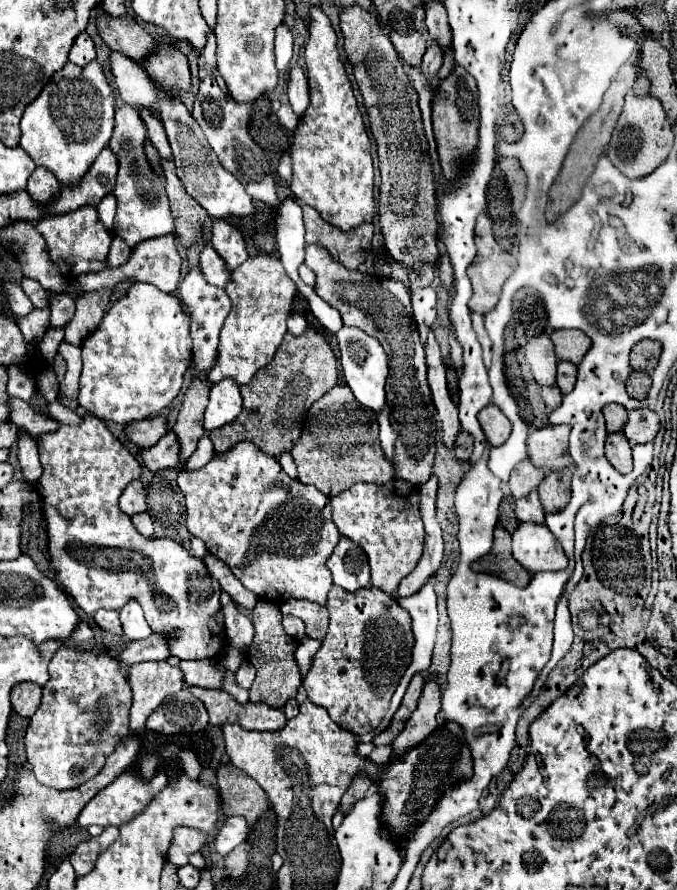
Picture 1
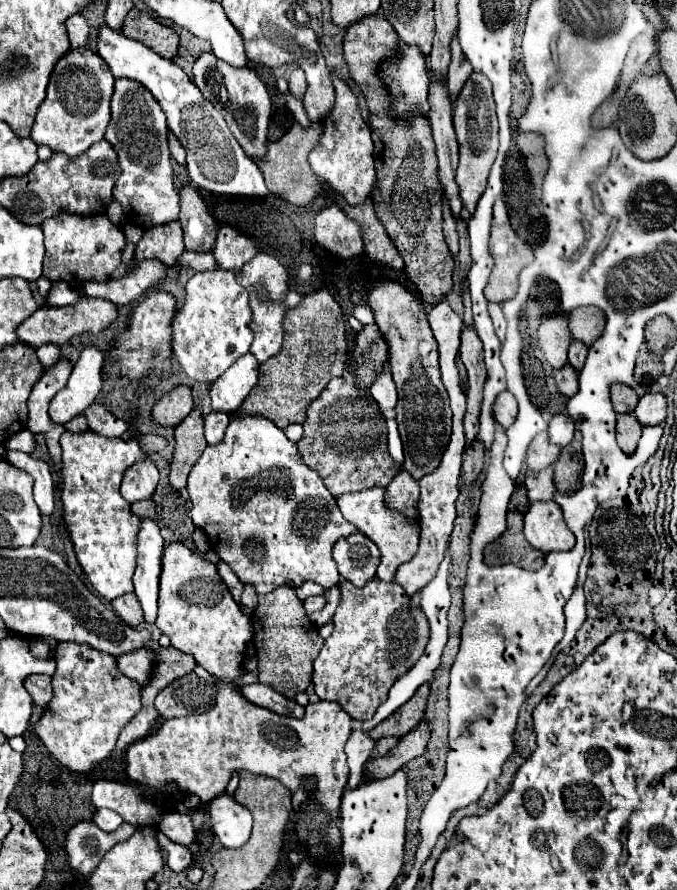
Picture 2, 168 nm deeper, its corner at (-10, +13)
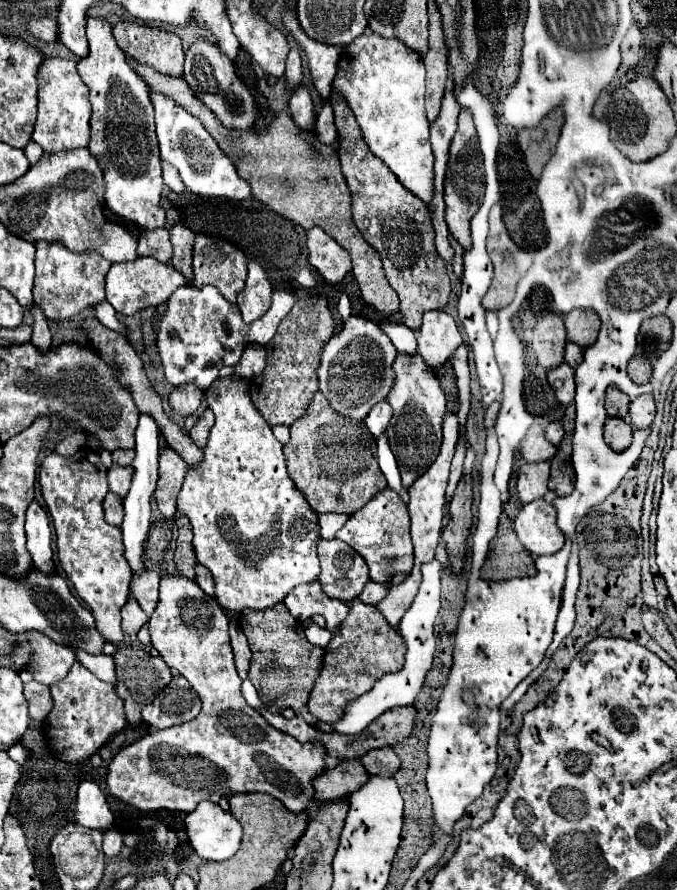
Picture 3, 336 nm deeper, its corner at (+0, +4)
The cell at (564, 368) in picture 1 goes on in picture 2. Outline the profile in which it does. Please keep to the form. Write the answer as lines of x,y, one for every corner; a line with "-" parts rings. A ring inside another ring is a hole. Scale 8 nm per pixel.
573,340
571,342
571,348
569,348
569,364
575,368
575,370
581,370
583,364
585,364
585,358
587,358
587,346
583,342
577,342

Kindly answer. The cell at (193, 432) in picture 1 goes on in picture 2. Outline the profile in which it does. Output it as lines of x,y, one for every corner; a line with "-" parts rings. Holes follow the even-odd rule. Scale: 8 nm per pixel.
193,410
177,428
175,428
175,450
171,458
169,486
177,492
187,486
187,476
203,454
207,442
203,438
203,416
199,410

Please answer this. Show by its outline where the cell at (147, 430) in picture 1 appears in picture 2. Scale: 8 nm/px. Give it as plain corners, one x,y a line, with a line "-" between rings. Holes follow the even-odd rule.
177,386
155,404
153,420
161,426
177,426
191,410
193,410
191,388

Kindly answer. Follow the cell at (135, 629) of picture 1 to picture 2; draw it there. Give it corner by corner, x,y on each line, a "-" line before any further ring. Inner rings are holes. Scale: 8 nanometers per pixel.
141,518
137,532
137,570
133,574
135,594
145,612
145,622
155,624
157,618
157,592
161,576
163,538
153,518

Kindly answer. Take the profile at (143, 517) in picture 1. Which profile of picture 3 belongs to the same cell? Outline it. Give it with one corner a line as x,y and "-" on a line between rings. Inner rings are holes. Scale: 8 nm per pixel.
109,493
105,497
103,507
105,507
105,519
107,519
107,523
119,527
121,521
123,521
123,505
121,505
121,499
115,497
113,493

